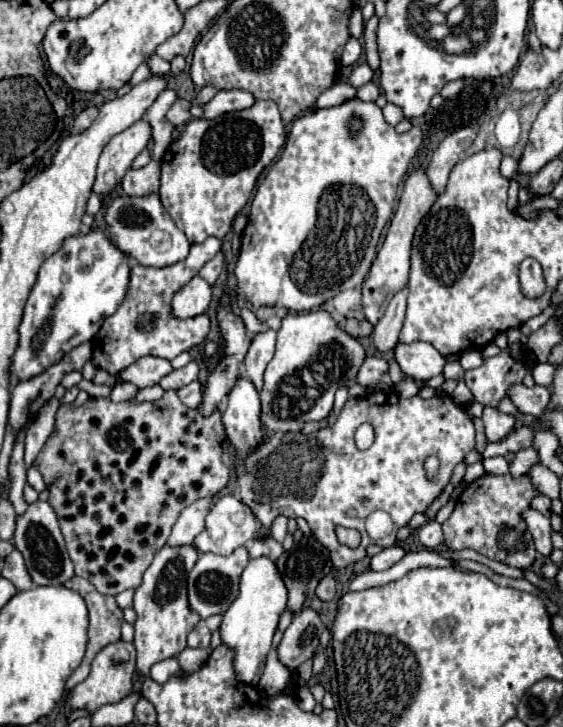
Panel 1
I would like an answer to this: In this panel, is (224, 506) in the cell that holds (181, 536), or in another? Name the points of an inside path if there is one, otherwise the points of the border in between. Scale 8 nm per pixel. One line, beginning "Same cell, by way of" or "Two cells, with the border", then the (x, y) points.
Two cells, with the border (193, 545), (194, 538), (202, 530), (205, 530), (205, 519), (212, 507), (214, 498)

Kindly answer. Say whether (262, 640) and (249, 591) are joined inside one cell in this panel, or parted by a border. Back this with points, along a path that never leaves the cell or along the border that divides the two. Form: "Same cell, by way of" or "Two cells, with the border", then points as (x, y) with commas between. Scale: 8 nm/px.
Same cell, by way of (255, 617)

